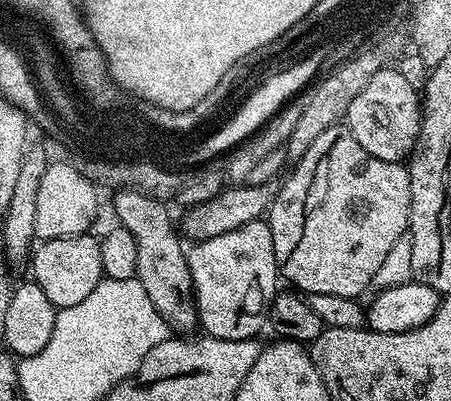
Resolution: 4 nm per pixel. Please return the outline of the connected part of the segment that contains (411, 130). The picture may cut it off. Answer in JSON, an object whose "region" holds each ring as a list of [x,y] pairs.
{"region":[[[385,66],[366,82],[362,94],[350,102],[350,110],[346,117],[346,127],[358,138],[362,150],[366,150],[374,158],[385,160],[391,164],[399,164],[411,157],[416,139],[420,137],[420,118],[422,115],[422,96],[406,78],[402,78],[399,70]]]}

